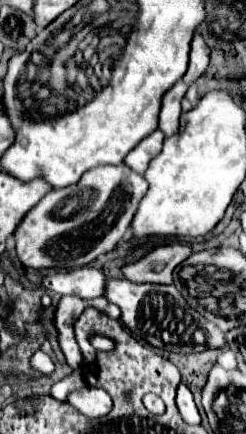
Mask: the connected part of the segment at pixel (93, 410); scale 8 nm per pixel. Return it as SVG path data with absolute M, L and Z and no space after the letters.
M80 388L68 394L66 402L80 410L88 418L100 418L106 416L112 408L112 400L102 388Z

